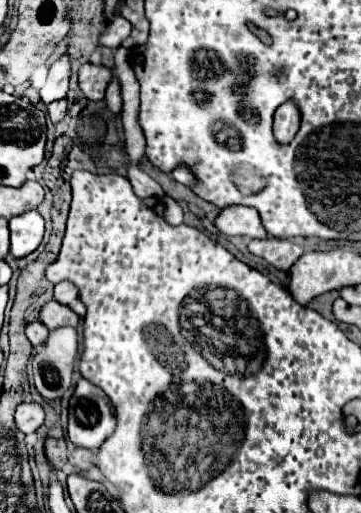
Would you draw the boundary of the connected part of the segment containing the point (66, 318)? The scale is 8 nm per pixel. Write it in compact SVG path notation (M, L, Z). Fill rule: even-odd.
M52 300L52 302L48 302L48 304L42 308L42 312L40 312L40 322L46 324L50 330L56 330L56 328L60 328L60 326L72 326L72 328L76 328L78 322L80 322L80 318L78 318L68 306Z

